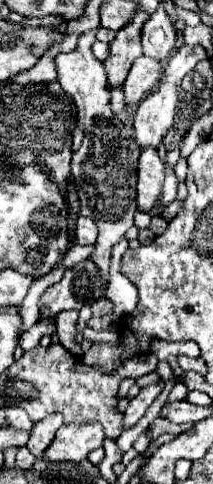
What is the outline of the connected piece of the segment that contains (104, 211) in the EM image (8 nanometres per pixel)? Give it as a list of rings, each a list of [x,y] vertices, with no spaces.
[[[96,29],[80,35],[80,45],[72,53],[60,53],[56,59],[58,81],[66,93],[72,95],[78,107],[78,127],[84,131],[84,141],[72,155],[72,181],[78,189],[80,215],[90,217],[98,225],[96,249],[90,261],[98,267],[102,283],[108,283],[110,255],[112,247],[124,239],[124,233],[134,225],[136,213],[136,167],[140,149],[134,137],[124,131],[118,117],[112,117],[110,91],[104,65],[94,57],[92,43],[96,39]]]

